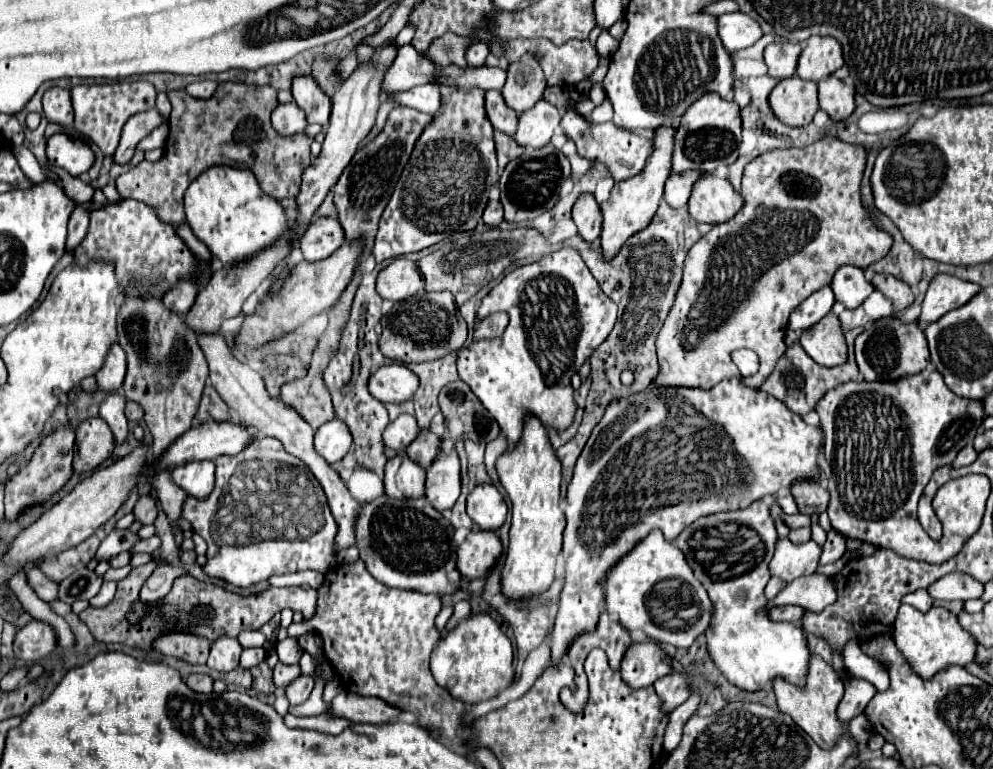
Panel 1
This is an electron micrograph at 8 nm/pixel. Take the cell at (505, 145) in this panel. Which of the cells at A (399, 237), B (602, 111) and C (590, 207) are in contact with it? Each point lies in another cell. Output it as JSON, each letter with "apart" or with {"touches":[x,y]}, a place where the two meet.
{"A":{"touches":[495,151]},"B":"apart","C":"apart"}

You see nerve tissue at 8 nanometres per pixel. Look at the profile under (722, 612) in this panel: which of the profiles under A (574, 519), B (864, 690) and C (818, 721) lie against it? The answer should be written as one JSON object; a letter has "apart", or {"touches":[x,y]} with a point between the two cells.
{"A":{"touches":[719,512]},"B":"apart","C":{"touches":[791,682]}}

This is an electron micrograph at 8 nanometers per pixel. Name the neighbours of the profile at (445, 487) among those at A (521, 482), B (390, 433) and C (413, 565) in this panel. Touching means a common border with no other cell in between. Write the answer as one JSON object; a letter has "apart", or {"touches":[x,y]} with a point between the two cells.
{"A":"apart","B":"apart","C":{"touches":[432,505]}}

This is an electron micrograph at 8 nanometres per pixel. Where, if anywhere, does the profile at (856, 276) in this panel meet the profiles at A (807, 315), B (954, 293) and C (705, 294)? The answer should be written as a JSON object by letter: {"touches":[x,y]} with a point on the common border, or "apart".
{"A":{"touches":[833,293]},"B":"apart","C":{"touches":[844,265]}}

